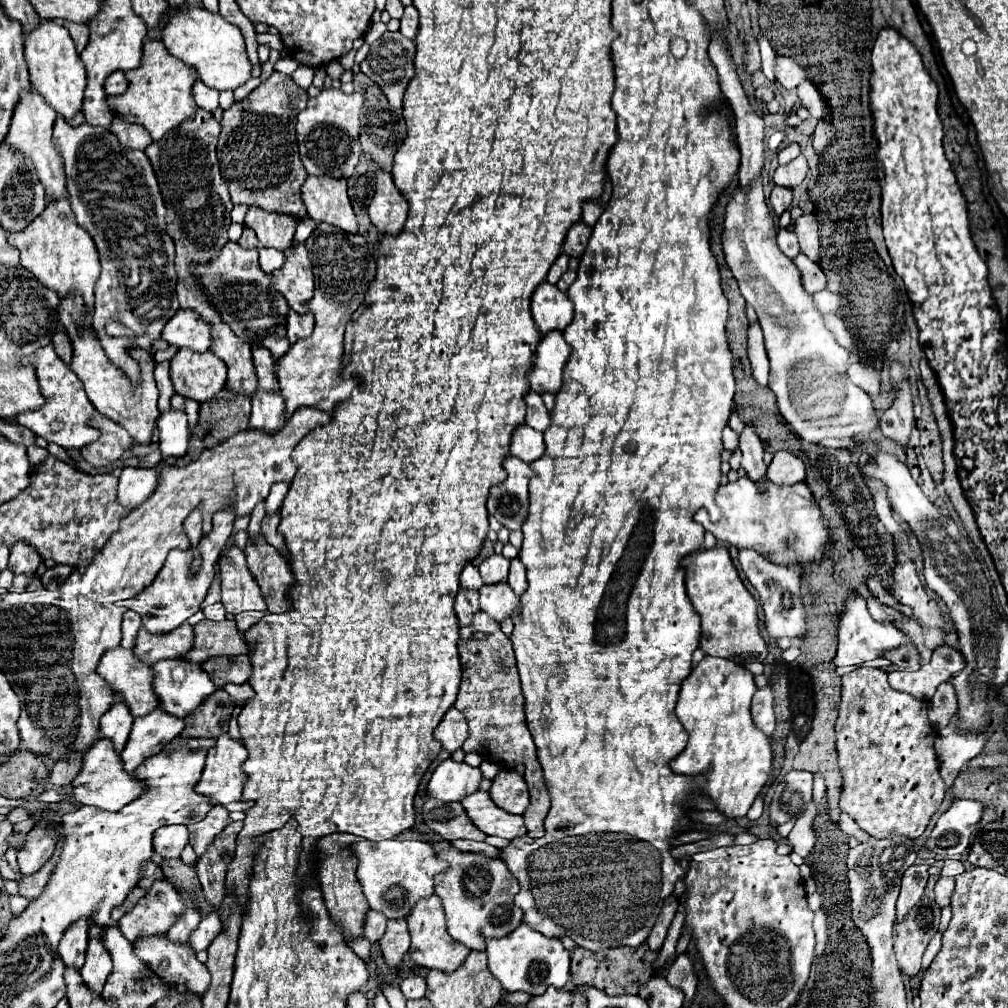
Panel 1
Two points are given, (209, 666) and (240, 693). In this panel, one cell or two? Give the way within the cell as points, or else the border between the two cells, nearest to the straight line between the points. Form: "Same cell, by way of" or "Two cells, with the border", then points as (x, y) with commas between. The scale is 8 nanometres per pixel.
Two cells, with the border (223, 689), (228, 683), (244, 684), (245, 682), (247, 682)

